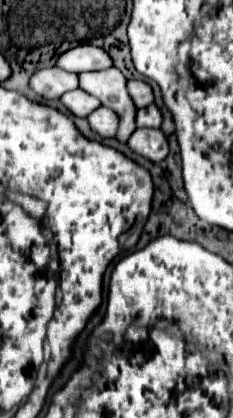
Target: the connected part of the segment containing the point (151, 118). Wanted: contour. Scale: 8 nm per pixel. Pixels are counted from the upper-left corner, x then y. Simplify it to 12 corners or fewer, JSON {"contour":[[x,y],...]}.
{"contour":[[156,105],[138,109],[136,127],[160,127],[162,113]]}

